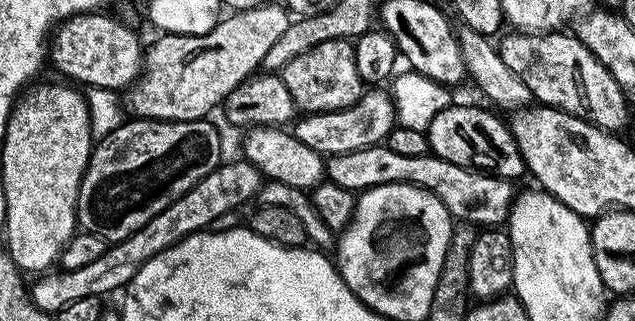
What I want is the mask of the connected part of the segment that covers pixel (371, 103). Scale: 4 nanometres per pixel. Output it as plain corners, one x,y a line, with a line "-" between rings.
367,90
363,96
345,110
303,114
294,121
293,135
297,142
305,142
309,150
324,158
337,154
349,154
353,150
365,150
374,144
383,144
387,135
397,127
397,105
392,93
383,90

